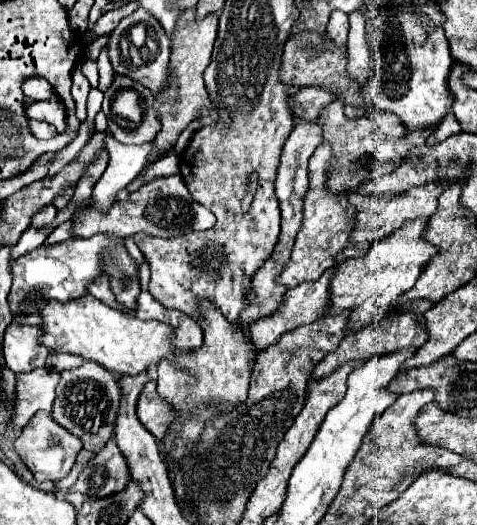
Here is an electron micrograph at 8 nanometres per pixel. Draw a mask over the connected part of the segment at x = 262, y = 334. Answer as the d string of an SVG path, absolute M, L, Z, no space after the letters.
M328 269L324 271L324 275L318 279L318 281L310 281L310 283L302 283L294 289L288 289L286 295L284 295L284 301L282 301L282 307L264 317L264 319L258 319L258 323L254 321L250 325L250 333L252 333L252 345L254 345L254 351L266 351L270 345L278 343L278 339L288 333L288 331L294 331L296 327L300 325L308 325L308 323L314 323L316 319L320 319L324 315L324 311L328 309L328 283L330 283L330 277L332 277L332 271L334 269Z

